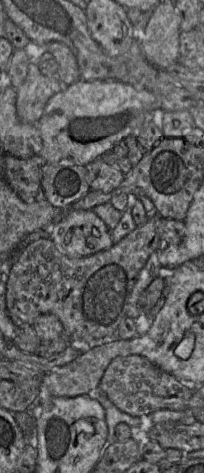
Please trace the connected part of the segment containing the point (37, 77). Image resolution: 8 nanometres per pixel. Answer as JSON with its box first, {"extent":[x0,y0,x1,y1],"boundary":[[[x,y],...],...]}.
{"extent":[16,63,61,124],"boundary":[[[29,63],[25,81],[16,89],[16,110],[19,118],[37,124],[49,99],[61,91],[61,80],[43,75],[37,64]]]}

